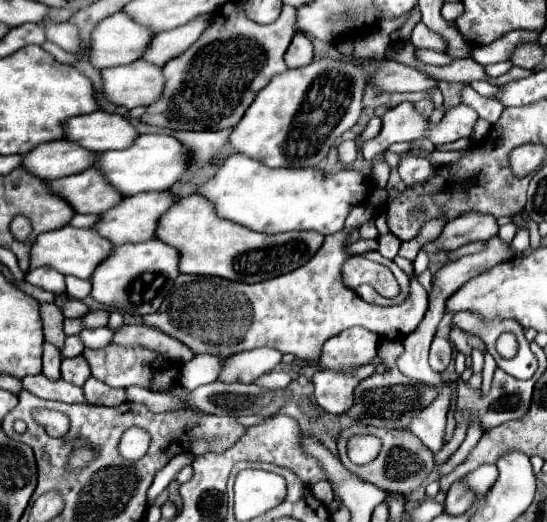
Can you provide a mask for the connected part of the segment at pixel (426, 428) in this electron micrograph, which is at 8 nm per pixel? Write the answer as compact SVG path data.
M444 383L440 397L408 425L410 433L416 433L424 441L428 449L438 453L444 447L444 429L446 429L446 413L450 409L450 399L452 399L452 385Z

